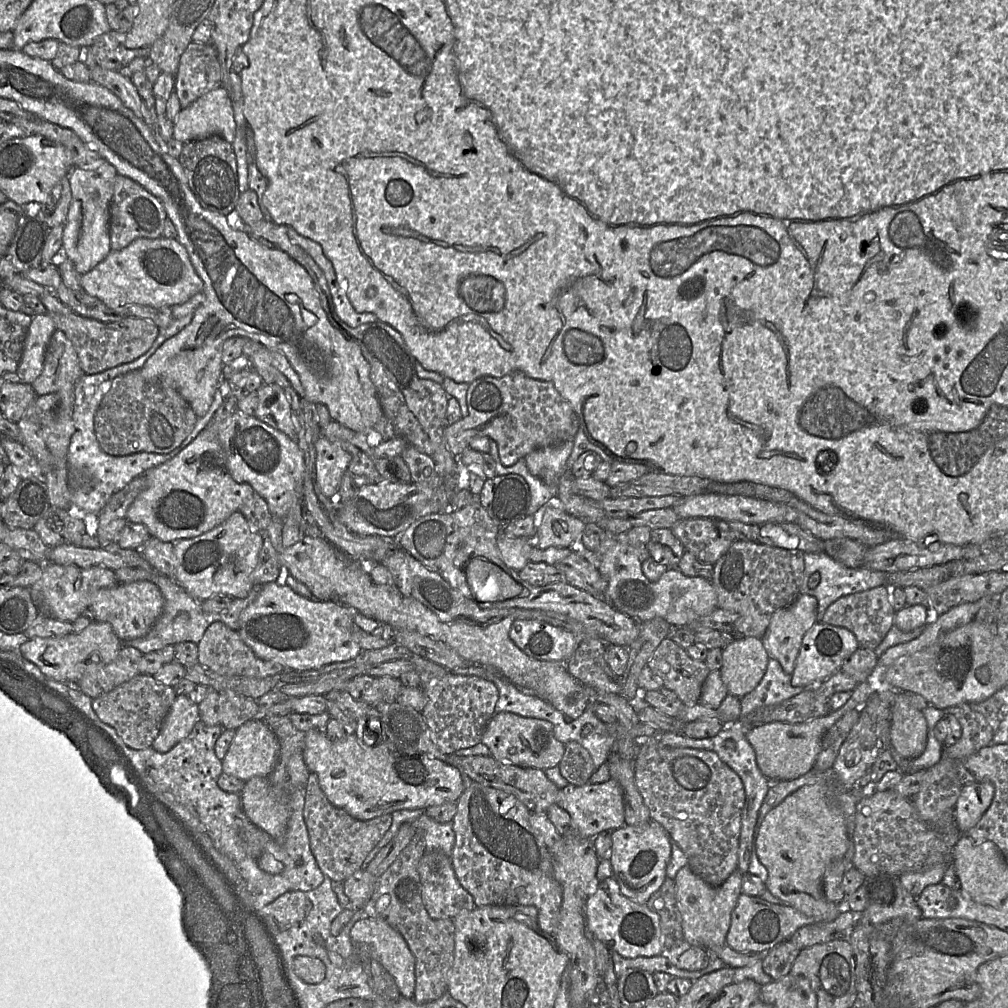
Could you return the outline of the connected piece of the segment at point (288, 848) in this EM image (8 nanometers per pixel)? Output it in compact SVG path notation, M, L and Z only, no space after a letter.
M198 721L191 733L166 753L159 753L152 747L143 750L125 745L121 747L148 788L172 809L204 854L231 885L243 906L251 912L258 912L286 892L314 890L323 882L325 875L310 847L304 820L305 800L299 790L290 791L288 800L284 800L291 809L284 837L271 838L264 848L264 851L283 863L283 871L275 875L267 873L259 868L258 857L246 854L236 826L236 817L244 812L242 799L239 794L223 791L217 783L223 773L223 761L215 754L215 744L224 730L222 726L209 726Z

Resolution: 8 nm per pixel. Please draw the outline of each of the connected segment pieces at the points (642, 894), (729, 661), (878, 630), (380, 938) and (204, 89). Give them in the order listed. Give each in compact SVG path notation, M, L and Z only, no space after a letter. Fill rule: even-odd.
M650 820L644 825L624 825L615 829L611 832L611 839L612 850L609 860L613 877L618 882L622 894L638 904L648 904L667 877L666 870L672 844L669 834L659 823Z
M735 637L722 649L722 658L722 681L728 694L738 698L757 687L769 659L762 639L755 637Z
M878 586L837 599L827 608L821 622L817 621L817 623L844 627L854 634L859 647L875 650L894 625L895 614L896 612L891 604L891 588L888 586Z
M379 918L361 919L350 930L350 938L363 967L364 956L371 956L378 960L394 978L400 995L405 998L414 997L415 988L415 957L410 951L403 936L392 926Z
M190 42L180 57L174 92L182 109L221 87L221 66L211 43Z

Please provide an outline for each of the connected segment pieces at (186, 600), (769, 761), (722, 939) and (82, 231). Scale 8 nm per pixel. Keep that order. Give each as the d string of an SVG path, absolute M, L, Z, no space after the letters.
M120 568L114 572L119 583L130 583L135 581L153 582L158 586L165 599L163 612L149 632L143 637L124 641L122 643L122 646L134 647L143 654L157 652L166 646L175 645L180 642L193 642L198 644L207 628L214 622L222 622L228 627L237 630L240 614L256 599L258 592L262 587L262 585L254 587L247 596L234 599L229 607L220 613L207 613L202 610L198 601L196 601L196 599L175 580L159 574L153 569Z
M862 682L856 686L842 708L826 716L801 723L772 722L749 728L746 737L755 751L756 762L762 774L769 781L777 781L796 779L808 773L821 751L825 733L848 711L859 710L867 701L869 692L869 684Z
M689 865L682 867L676 877L676 900L682 917L684 940L692 947L706 951L726 945L731 914L741 895L743 873L735 870L720 886L714 887L694 874Z
M100 159L93 165L97 167L92 170L74 167L69 174L71 202L64 225L60 257L69 259L80 275L92 270L111 251L110 204L114 194L115 177L118 173L105 159Z

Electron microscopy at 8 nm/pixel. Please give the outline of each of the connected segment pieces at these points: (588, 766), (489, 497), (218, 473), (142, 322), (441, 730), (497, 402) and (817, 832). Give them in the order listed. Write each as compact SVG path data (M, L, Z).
M570 741L564 745L564 753L558 764L562 776L571 785L584 785L595 772L590 753L578 742Z
M517 474L485 479L479 499L500 529L528 515L529 487L524 478Z
M229 381L220 383L224 401L196 439L172 459L144 473L146 486L128 508L127 519L144 525L152 537L163 542L198 537L238 512L255 494L248 483L238 483L230 475L217 436L218 426L238 410L238 400L229 387Z
M75 312L66 315L47 313L53 319L56 329L64 332L72 342L84 374L97 374L136 360L152 347L159 334L159 327L153 321L142 318L127 317L105 323Z
M448 673L441 678L433 678L422 685L426 704L422 710L426 724L439 750L452 754L456 750L473 747L481 742L483 733L498 701L496 685L484 678Z
M522 372L477 378L469 384L466 397L467 416L444 429L448 449L455 456L468 448L473 438L484 436L497 442L502 464L512 466L536 449L574 439L580 429L571 405L551 382L530 378Z
M835 780L830 782L830 786L827 783L802 786L767 813L756 838L757 856L768 871L767 890L790 907L812 917L822 915L830 903L823 890L827 867L833 861L844 858L848 850L846 822L835 804L835 789L839 791Z

